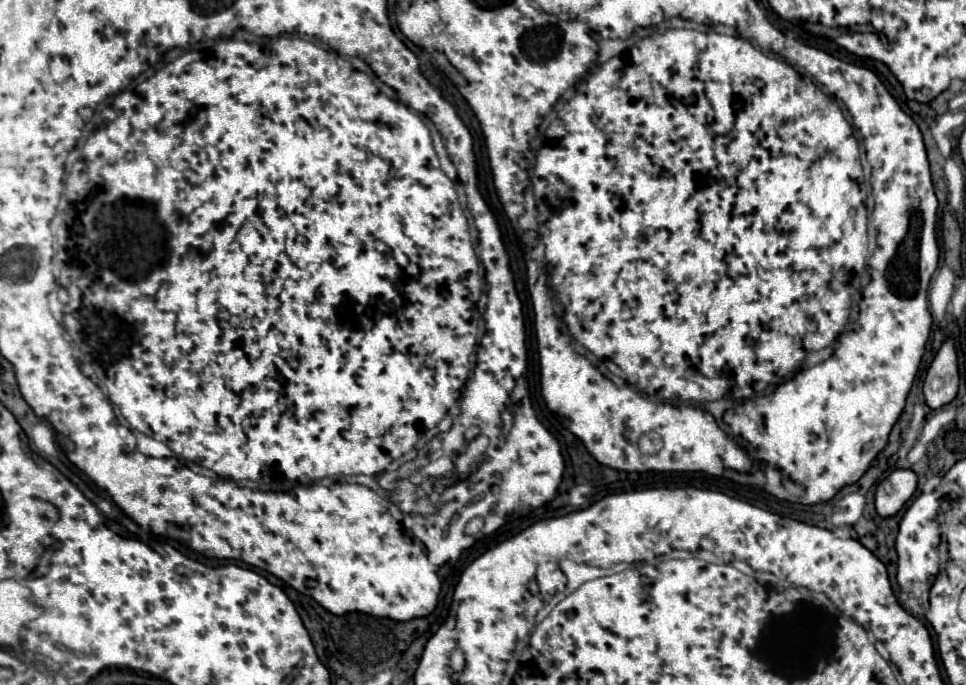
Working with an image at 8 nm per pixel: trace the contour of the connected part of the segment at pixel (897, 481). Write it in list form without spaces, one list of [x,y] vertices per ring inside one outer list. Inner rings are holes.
[[[895,470],[875,490],[877,514],[887,518],[897,514],[917,488],[917,476],[913,470]]]

